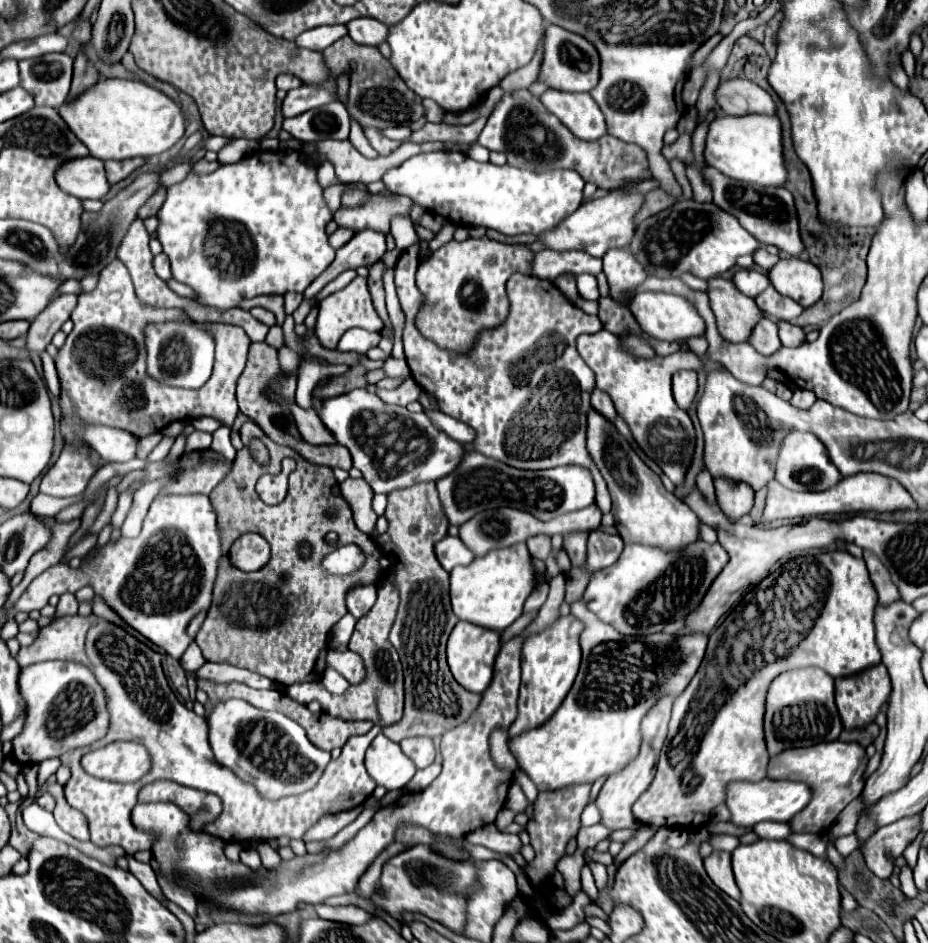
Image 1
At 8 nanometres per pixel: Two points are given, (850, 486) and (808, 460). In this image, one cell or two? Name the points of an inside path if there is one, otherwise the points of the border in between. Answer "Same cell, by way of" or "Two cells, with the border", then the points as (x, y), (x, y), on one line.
Two cells, with the border (775, 478), (784, 487), (794, 491), (825, 491), (836, 485), (843, 476)

